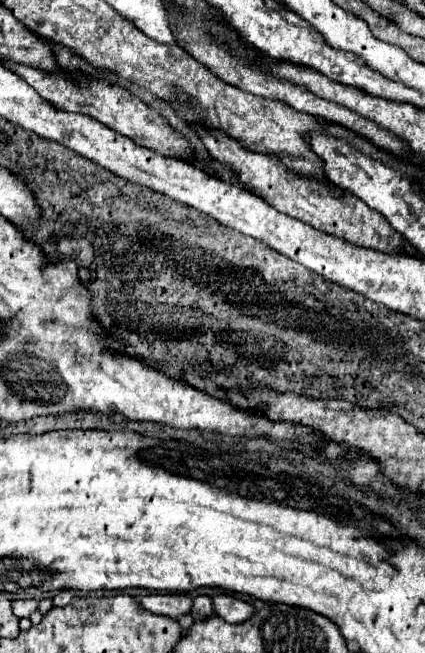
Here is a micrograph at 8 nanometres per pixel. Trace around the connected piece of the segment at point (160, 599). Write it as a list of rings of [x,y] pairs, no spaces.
[[[182,593],[182,595],[148,595],[148,597],[140,599],[140,605],[154,615],[164,615],[164,617],[178,621],[182,615],[190,613],[192,597],[186,593]]]

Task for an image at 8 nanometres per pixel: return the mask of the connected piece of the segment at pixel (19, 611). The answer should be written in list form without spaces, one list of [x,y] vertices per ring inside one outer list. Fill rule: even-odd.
[[[22,599],[22,601],[12,601],[12,613],[16,617],[30,617],[32,611],[36,611],[38,601],[34,599]]]

